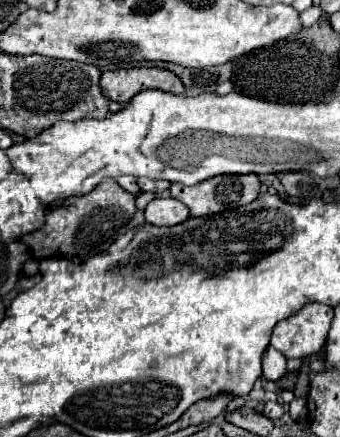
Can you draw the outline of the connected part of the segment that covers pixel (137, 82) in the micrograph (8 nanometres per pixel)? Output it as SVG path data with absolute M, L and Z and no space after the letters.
M129 68L101 74L103 94L119 104L127 104L137 92L145 88L157 88L171 94L185 92L181 78L165 68Z

